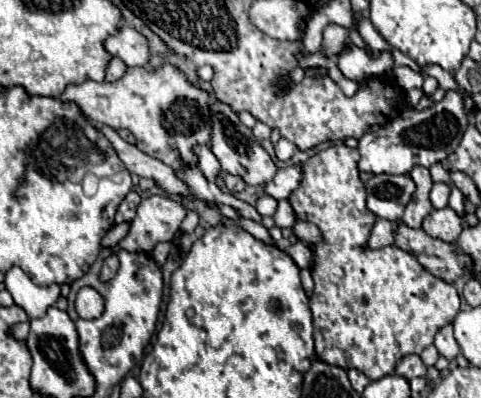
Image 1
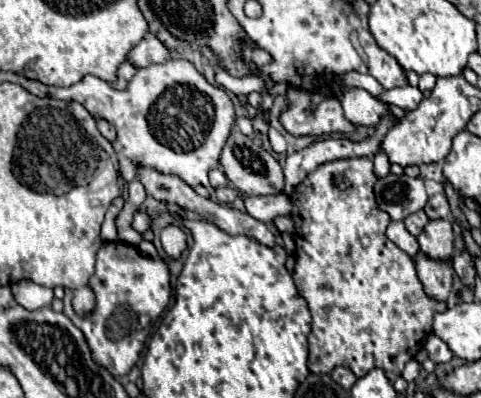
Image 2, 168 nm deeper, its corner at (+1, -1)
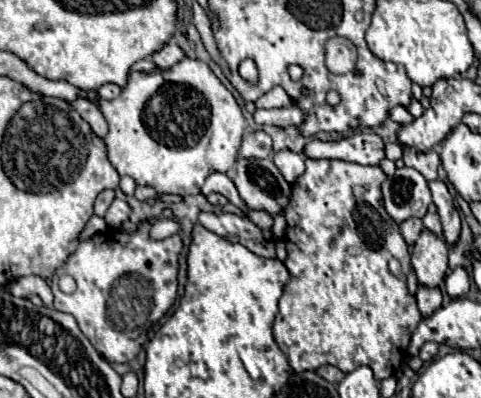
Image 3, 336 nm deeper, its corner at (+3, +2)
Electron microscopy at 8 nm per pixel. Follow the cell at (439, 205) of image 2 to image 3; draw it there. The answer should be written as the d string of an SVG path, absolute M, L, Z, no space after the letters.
M430 204L430 208L428 208L428 214L422 218L422 222L424 222L424 226L426 226L428 230L432 230L432 232L434 232L434 234L438 234L438 236L442 236L442 226L440 226L438 212L436 212L434 204Z

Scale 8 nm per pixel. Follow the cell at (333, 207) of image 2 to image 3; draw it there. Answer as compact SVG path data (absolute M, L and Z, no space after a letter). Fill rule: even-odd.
M306 160L306 172L292 184L292 194L290 194L290 204L284 210L286 214L286 234L284 234L284 242L286 242L286 250L288 250L288 258L286 258L286 268L290 272L290 282L284 286L284 294L280 298L280 310L274 322L274 340L280 346L280 350L288 356L290 366L294 368L294 372L306 372L306 370L316 370L324 364L332 364L336 368L340 368L342 372L352 372L358 366L370 366L374 370L376 380L384 380L388 376L392 376L402 358L408 352L410 346L410 336L416 330L416 326L422 322L422 314L418 312L418 304L416 304L416 296L412 296L408 292L406 286L406 274L410 270L410 252L408 252L408 244L404 242L398 224L384 212L382 208L382 194L380 194L380 184L386 180L386 174L380 168L374 166L362 166L362 164L350 164L344 160ZM396 258L402 264L402 272L398 276L394 276L388 270L388 262Z

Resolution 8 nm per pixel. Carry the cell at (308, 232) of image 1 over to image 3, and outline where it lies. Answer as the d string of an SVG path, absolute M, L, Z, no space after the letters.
M252 210L252 212L248 212L246 214L254 224L258 224L262 230L270 230L272 228L272 224L274 224L274 216L272 214L268 214L268 212L262 212L262 210Z

